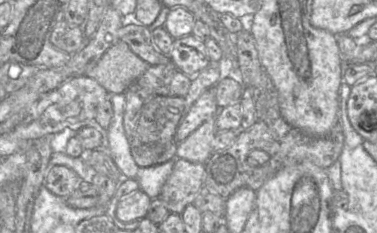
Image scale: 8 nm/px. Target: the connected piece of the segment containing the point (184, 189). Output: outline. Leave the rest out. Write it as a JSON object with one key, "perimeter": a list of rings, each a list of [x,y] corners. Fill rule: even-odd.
{"perimeter":[[[175,159],[173,170],[164,183],[160,198],[170,213],[181,213],[192,204],[204,187],[206,171],[203,163]]]}

